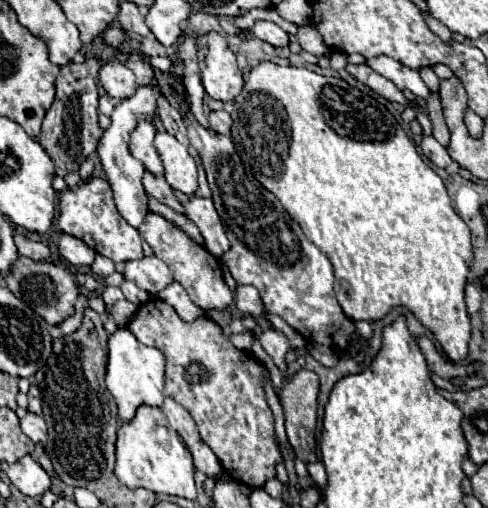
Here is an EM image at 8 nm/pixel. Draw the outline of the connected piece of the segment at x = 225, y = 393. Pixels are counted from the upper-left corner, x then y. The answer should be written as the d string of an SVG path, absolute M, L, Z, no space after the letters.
M163 300L141 304L127 328L139 342L163 352L167 362L165 396L171 396L193 416L203 442L215 452L223 470L241 484L253 484L251 488L261 488L265 480L273 478L281 452L275 444L273 414L263 392L265 366L255 356L237 350L211 318L201 316L187 324Z

